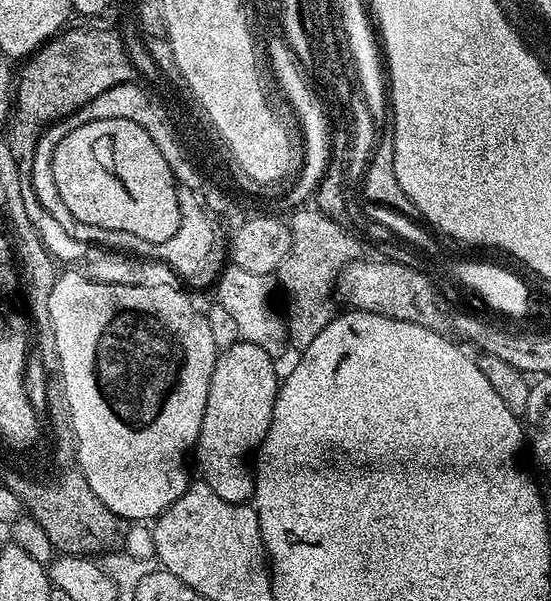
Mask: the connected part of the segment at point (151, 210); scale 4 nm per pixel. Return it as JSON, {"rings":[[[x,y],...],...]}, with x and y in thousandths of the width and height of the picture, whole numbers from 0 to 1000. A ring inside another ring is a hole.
{"rings":[[[176,193],[167,205],[149,206],[145,213],[138,213],[122,226],[114,228],[113,236],[98,250],[96,283],[98,309],[105,319],[105,326],[113,326],[113,334],[116,334],[123,348],[123,361],[132,371],[147,369],[149,378],[171,383],[236,386],[243,393],[250,393],[256,399],[272,399],[274,403],[309,399],[309,393],[316,393],[316,386],[323,386],[327,356],[321,296],[312,290],[309,273],[301,270],[299,261],[287,250],[279,230],[269,225],[265,213],[250,213],[250,206],[243,206],[243,200],[214,200],[201,193],[191,193],[191,196],[189,193]]]}

